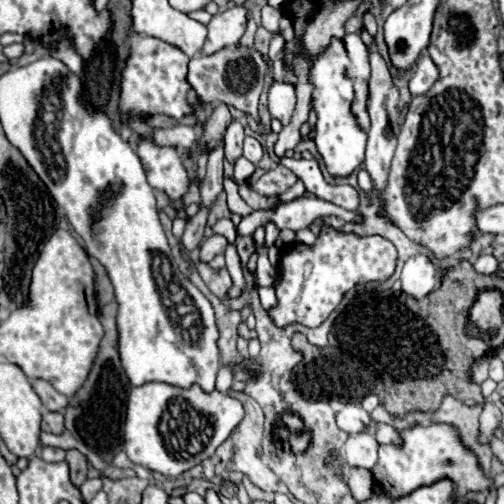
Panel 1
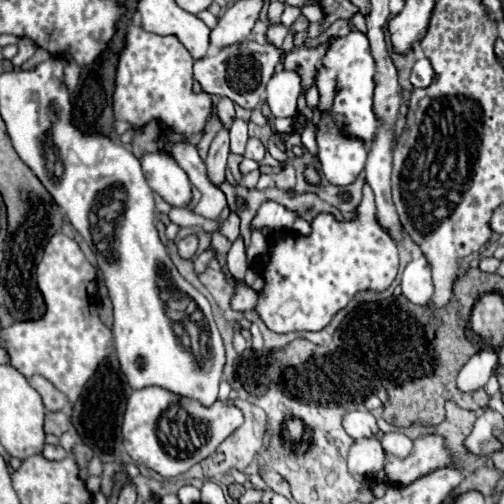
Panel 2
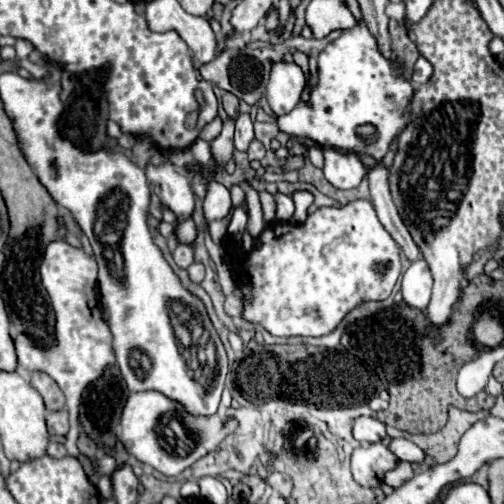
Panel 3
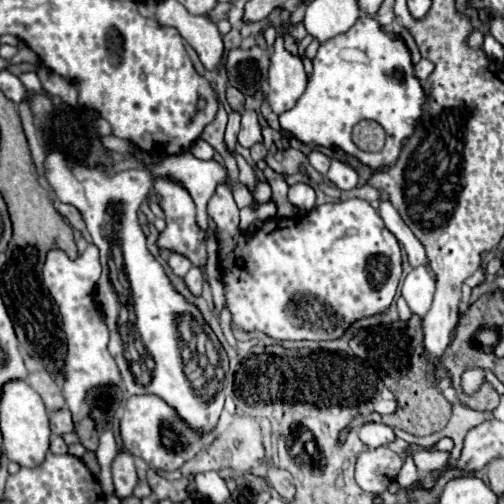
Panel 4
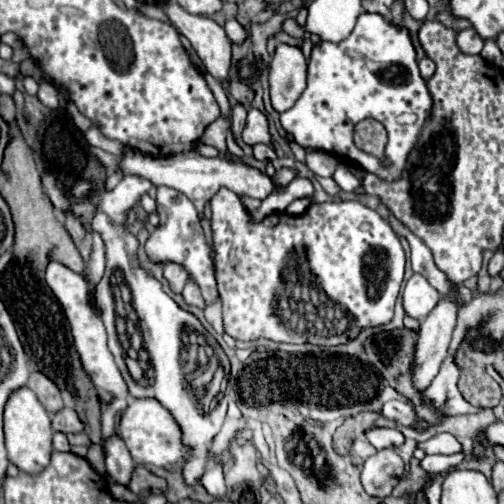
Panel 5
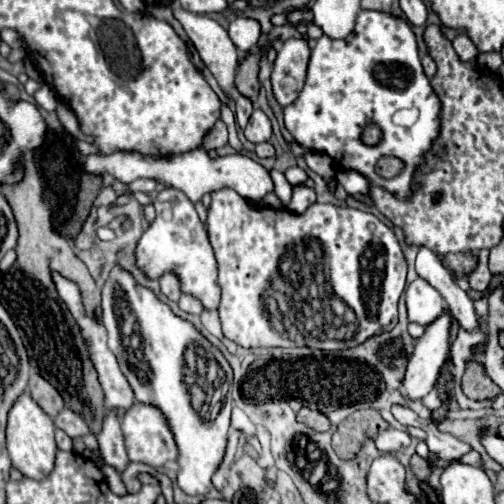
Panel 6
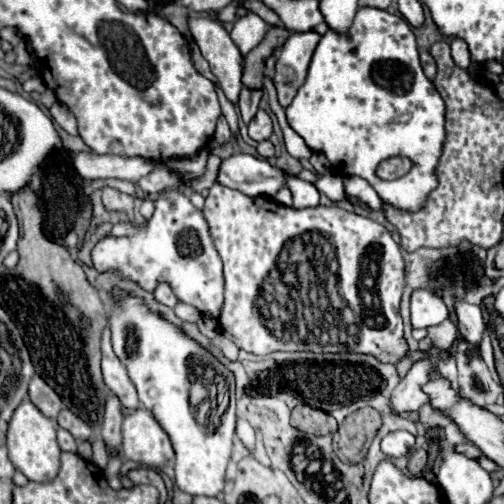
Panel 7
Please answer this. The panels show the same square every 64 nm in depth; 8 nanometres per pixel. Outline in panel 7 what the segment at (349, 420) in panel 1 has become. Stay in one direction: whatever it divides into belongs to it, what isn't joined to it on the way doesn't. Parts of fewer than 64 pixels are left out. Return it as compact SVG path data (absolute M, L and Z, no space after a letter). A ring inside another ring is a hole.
M398 430L398 432L390 432L382 438L380 442L380 450L386 454L386 456L392 456L392 458L398 458L398 456L404 456L412 446L414 446L416 438L410 434L410 432L404 432L404 430Z

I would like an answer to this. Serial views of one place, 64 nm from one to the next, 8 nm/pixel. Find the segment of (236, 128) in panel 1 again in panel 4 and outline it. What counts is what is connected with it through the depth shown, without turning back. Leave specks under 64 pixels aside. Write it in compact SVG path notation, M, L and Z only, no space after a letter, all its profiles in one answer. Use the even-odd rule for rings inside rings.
M248 110L242 114L240 120L240 132L238 132L238 144L244 148L250 148L252 144L262 142L262 132L260 132L260 122L256 112Z

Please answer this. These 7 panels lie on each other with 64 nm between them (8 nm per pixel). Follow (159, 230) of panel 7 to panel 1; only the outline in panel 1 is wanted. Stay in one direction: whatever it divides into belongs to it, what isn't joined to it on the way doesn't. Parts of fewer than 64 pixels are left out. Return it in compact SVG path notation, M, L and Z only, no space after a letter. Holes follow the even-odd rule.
M152 138L136 140L136 154L152 188L164 190L174 202L188 192L188 172L180 164L180 152L170 146L160 146Z

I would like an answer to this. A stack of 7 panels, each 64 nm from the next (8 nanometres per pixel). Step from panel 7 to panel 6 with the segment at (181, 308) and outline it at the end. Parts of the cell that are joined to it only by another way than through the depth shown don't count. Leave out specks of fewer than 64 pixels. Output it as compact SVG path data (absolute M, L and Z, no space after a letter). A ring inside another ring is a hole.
M182 294L182 298L178 300L178 304L180 304L180 308L184 312L190 312L190 314L200 314L204 310L204 306L194 296L188 296L188 294Z

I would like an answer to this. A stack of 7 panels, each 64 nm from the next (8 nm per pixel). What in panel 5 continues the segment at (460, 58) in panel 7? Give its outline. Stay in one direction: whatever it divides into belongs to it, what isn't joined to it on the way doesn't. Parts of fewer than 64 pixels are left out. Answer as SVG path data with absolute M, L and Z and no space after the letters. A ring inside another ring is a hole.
M466 28L458 34L458 46L464 54L478 54L484 46L484 40L478 36L474 28Z

